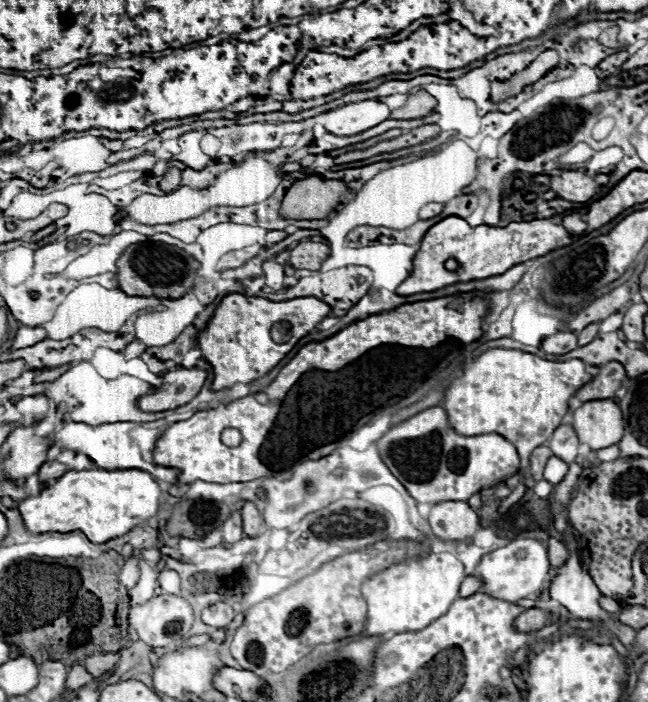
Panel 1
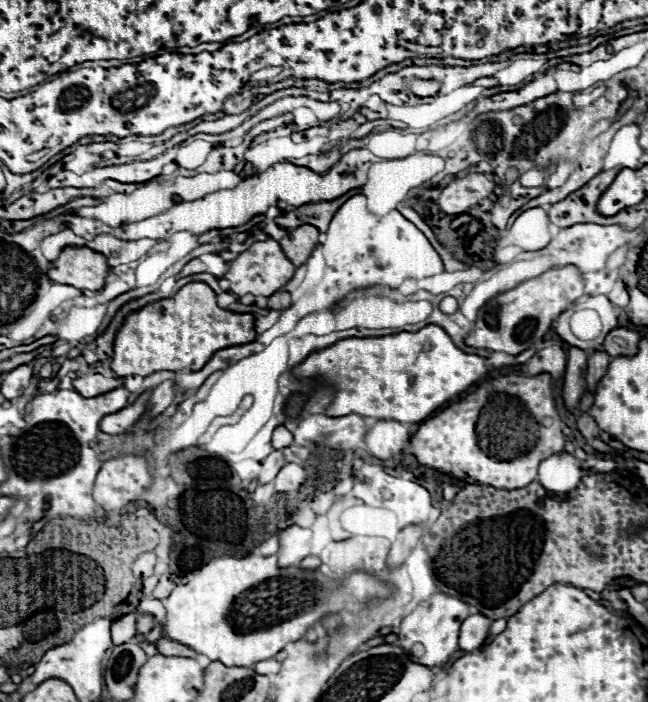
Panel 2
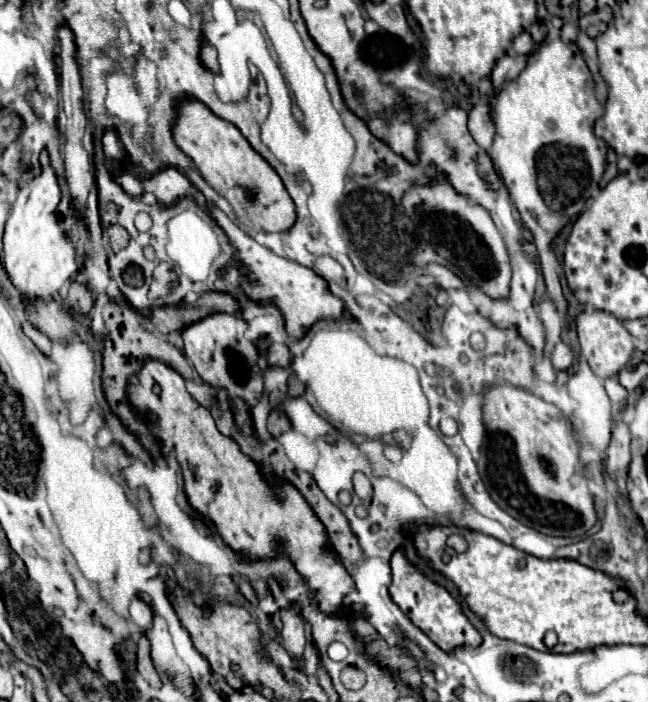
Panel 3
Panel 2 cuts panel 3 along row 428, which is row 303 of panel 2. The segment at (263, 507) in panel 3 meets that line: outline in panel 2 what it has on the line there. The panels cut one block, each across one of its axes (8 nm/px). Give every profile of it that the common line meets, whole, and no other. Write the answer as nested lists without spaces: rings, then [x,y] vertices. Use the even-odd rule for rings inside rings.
[[[190,282],[172,298],[164,298],[130,314],[116,334],[112,370],[124,376],[150,376],[160,370],[198,372],[214,352],[256,340],[254,314],[238,314],[218,306],[216,292],[204,282]]]

